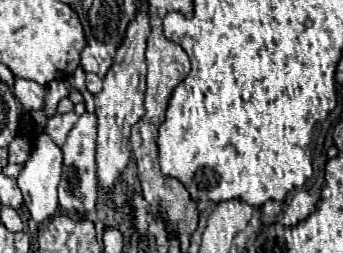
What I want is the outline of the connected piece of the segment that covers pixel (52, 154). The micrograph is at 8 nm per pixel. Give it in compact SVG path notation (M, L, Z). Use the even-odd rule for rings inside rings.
M39 134L35 140L35 146L31 150L29 160L25 162L17 182L19 188L23 192L25 198L25 206L31 212L31 218L39 224L47 222L57 210L59 210L59 202L57 202L57 184L61 180L61 170L63 170L63 152L61 146L57 146L49 134Z

